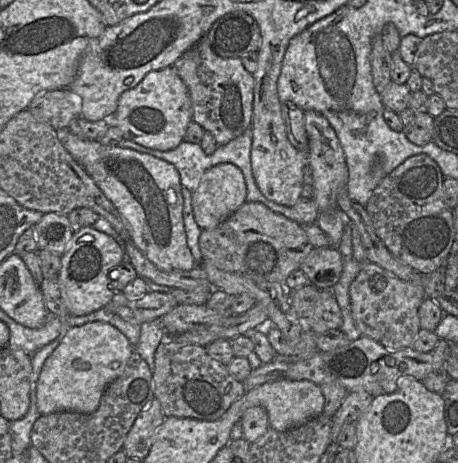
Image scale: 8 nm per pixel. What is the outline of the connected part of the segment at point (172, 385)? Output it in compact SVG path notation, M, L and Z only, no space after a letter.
M168 338L159 344L155 352L153 383L155 398L159 400L166 418L216 421L246 393L243 384L229 374L227 366L214 360L205 347L184 346Z

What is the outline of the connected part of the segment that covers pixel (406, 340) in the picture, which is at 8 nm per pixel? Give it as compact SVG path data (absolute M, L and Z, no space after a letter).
M364 262L350 285L351 313L362 336L383 347L398 351L412 345L420 328L418 309L427 299L424 288L403 281L393 273L371 262Z

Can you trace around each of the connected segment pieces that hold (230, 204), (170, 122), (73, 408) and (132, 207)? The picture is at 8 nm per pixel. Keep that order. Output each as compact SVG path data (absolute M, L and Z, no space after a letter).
M220 163L201 176L196 190L192 193L192 209L197 225L203 229L213 229L227 219L246 201L246 184L242 171L232 163Z
M171 66L148 72L136 87L124 91L111 123L121 130L124 139L147 148L169 151L184 140L192 120L193 109L188 89Z
M96 321L70 328L43 365L36 389L38 411L41 415L95 412L105 389L123 373L133 351L127 337L109 323Z
M67 128L56 130L56 133L66 151L119 211L130 232L130 240L146 258L166 272L196 267L184 228L180 174L173 164L131 148L82 139Z

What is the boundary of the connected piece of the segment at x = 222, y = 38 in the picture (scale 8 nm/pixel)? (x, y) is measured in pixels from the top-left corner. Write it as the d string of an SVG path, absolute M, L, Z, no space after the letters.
M243 11L231 12L217 19L205 39L213 52L223 58L242 58L249 52L258 52L261 46L259 25Z

